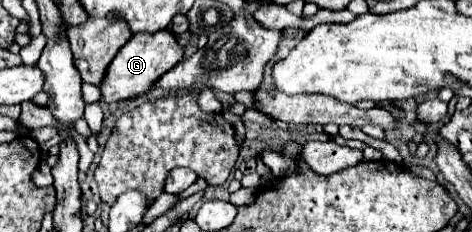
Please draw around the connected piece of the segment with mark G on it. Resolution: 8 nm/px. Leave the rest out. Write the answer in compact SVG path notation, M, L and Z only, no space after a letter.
M163 29L159 33L137 33L133 35L115 55L113 63L109 65L109 71L105 75L105 81L101 83L101 93L107 103L129 99L137 93L145 93L151 89L151 85L167 73L173 65L177 65L183 57L183 45L179 45L177 37L169 33L169 29Z

